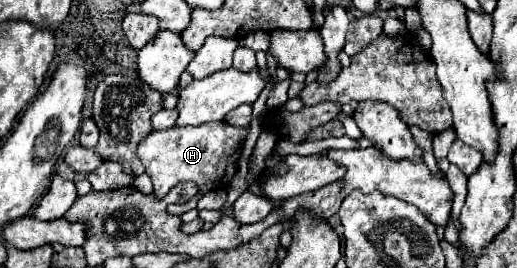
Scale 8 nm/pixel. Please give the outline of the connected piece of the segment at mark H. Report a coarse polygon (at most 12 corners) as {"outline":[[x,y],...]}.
{"outline":[[226,121],[170,127],[142,139],[136,155],[162,199],[192,181],[200,195],[168,205],[194,209],[228,187],[242,153]]}

